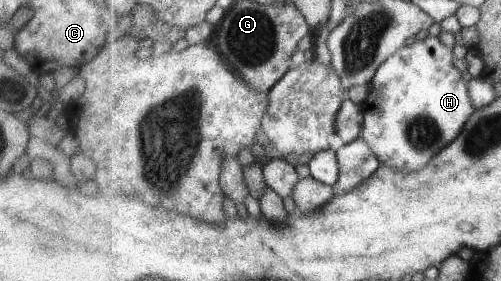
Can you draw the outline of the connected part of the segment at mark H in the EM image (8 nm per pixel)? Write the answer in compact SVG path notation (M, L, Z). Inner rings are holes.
M437 37L415 40L412 44L398 49L373 76L369 83L368 96L363 101L364 122L361 137L370 145L380 162L396 170L416 172L423 169L432 159L445 149L466 127L467 121L475 113L469 82L453 63L453 50Z

